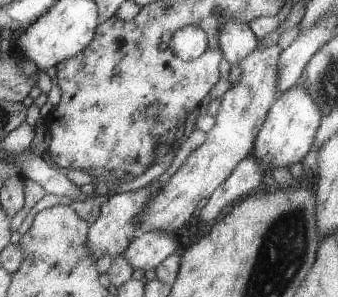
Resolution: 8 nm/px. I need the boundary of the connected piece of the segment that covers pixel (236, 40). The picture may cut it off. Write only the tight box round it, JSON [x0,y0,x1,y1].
[220,17,260,65]

